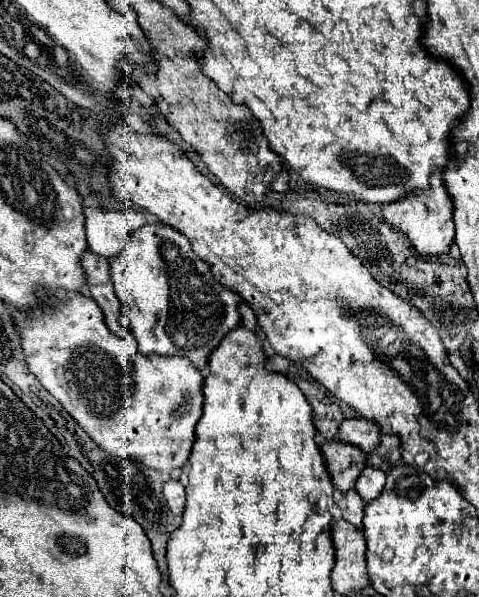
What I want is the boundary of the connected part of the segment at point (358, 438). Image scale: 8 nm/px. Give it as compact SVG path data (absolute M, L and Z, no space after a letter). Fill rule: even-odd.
M350 418L340 424L340 440L358 446L366 454L370 454L380 444L380 428L368 418Z

